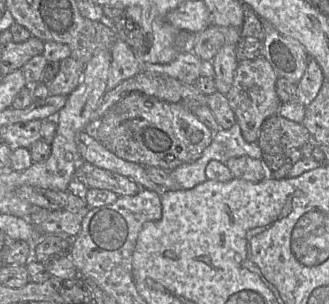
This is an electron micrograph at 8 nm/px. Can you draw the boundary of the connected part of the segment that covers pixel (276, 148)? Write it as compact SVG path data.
M277 113L262 123L257 144L263 154L285 154L292 149L300 149L309 140L310 134L302 123Z

